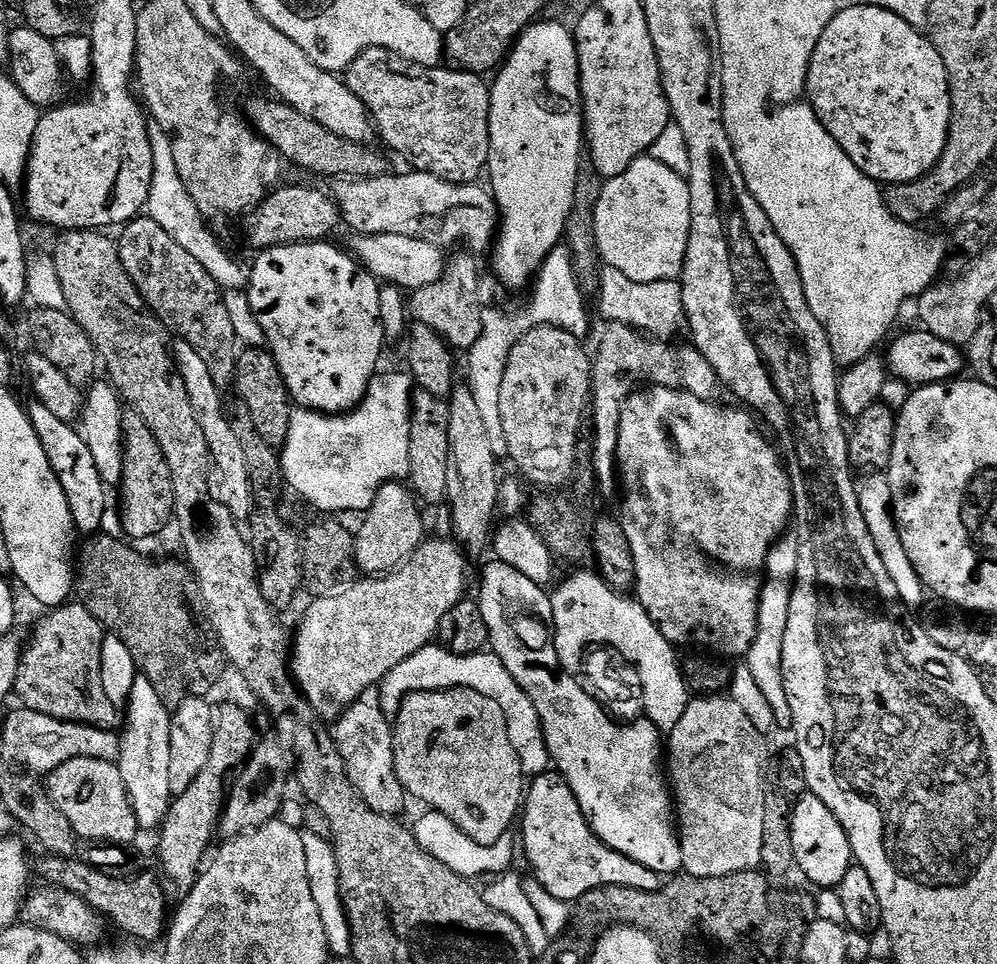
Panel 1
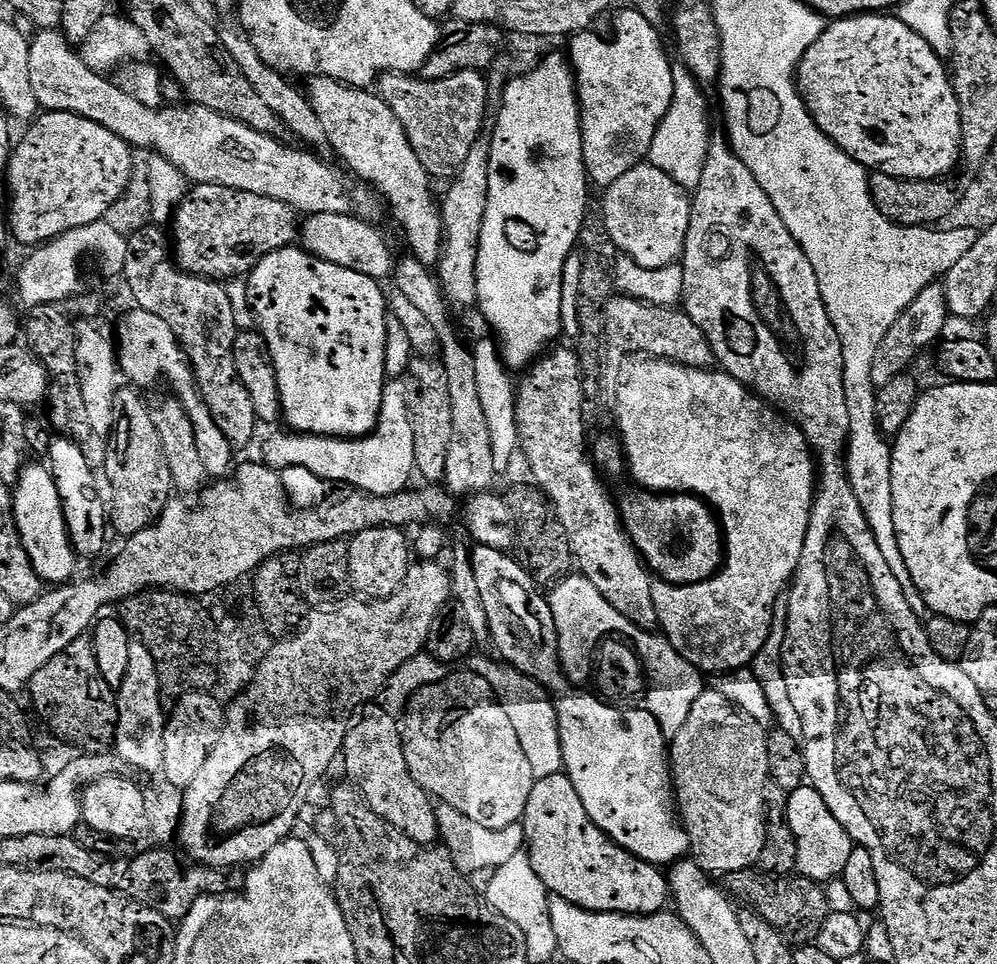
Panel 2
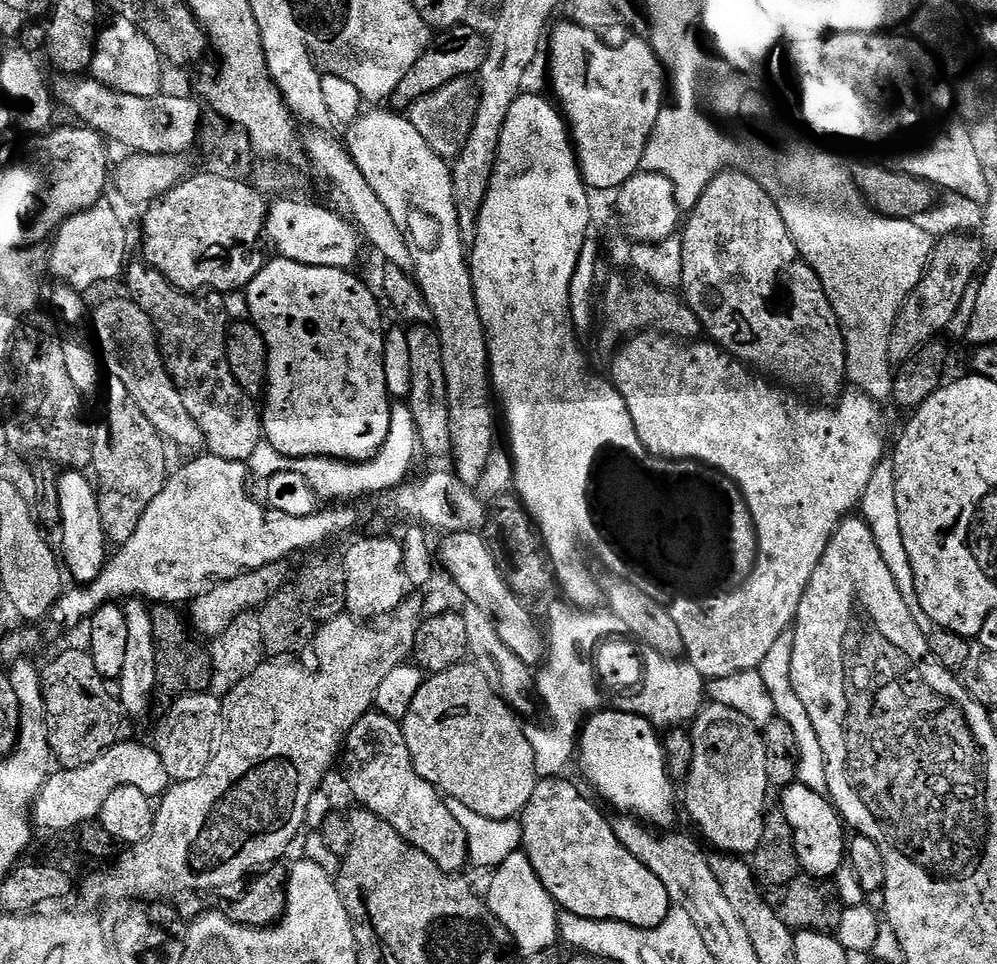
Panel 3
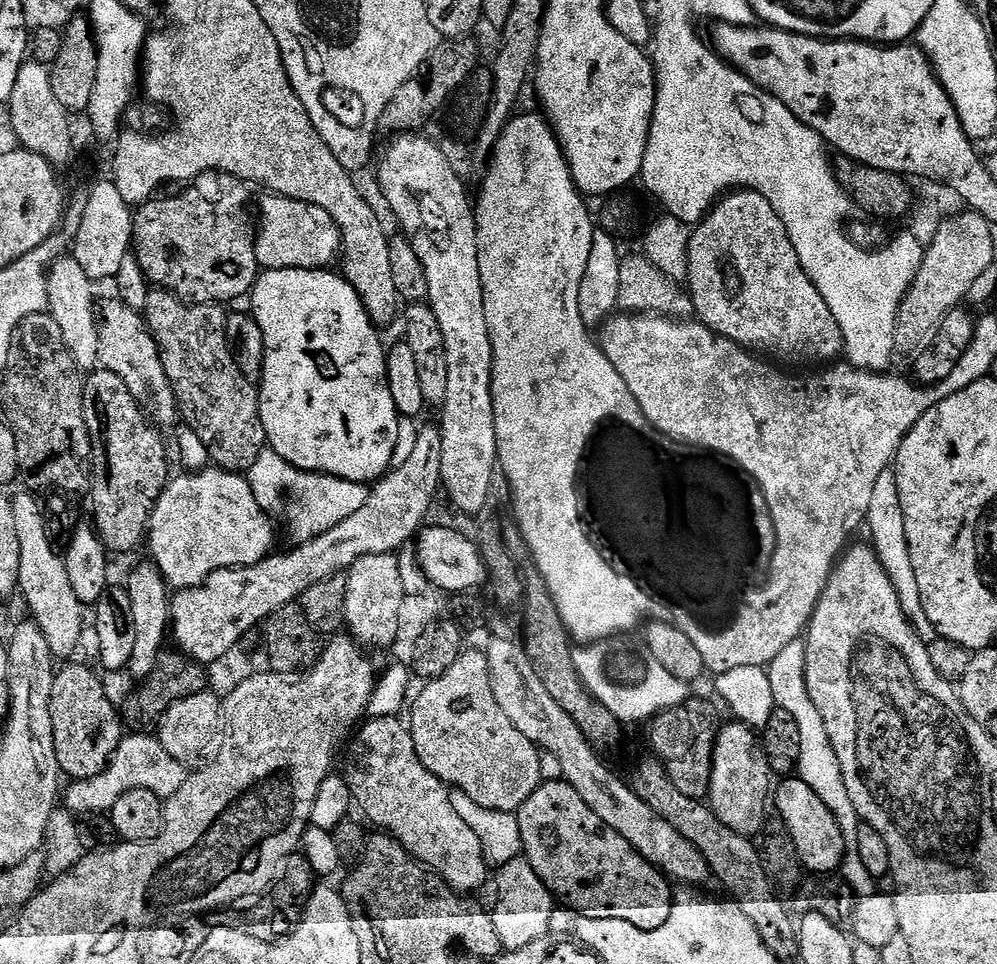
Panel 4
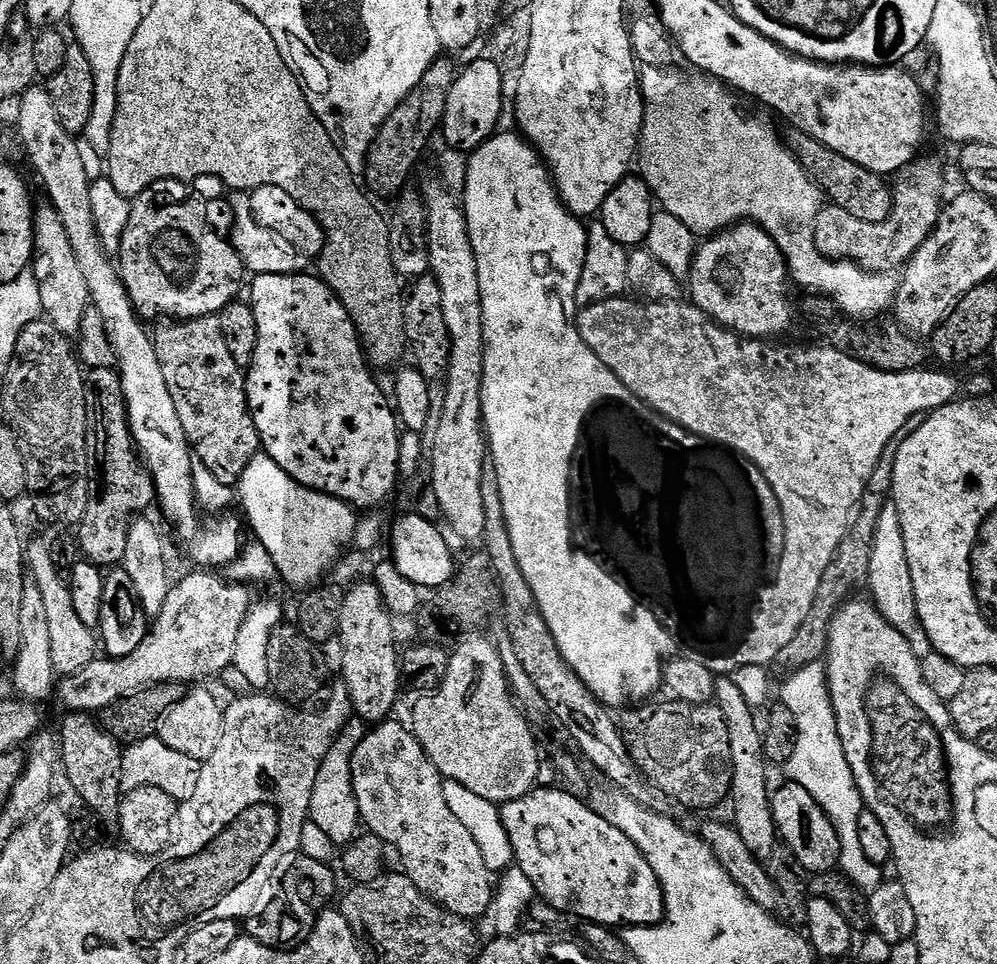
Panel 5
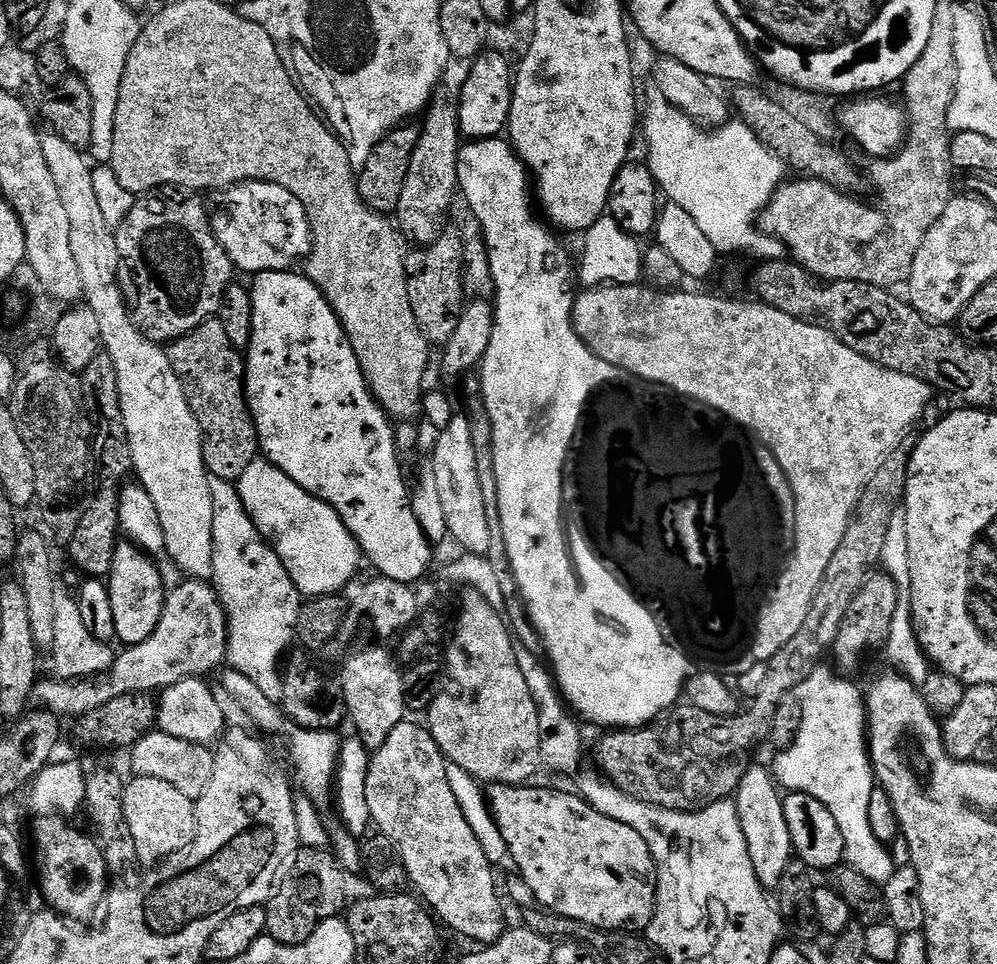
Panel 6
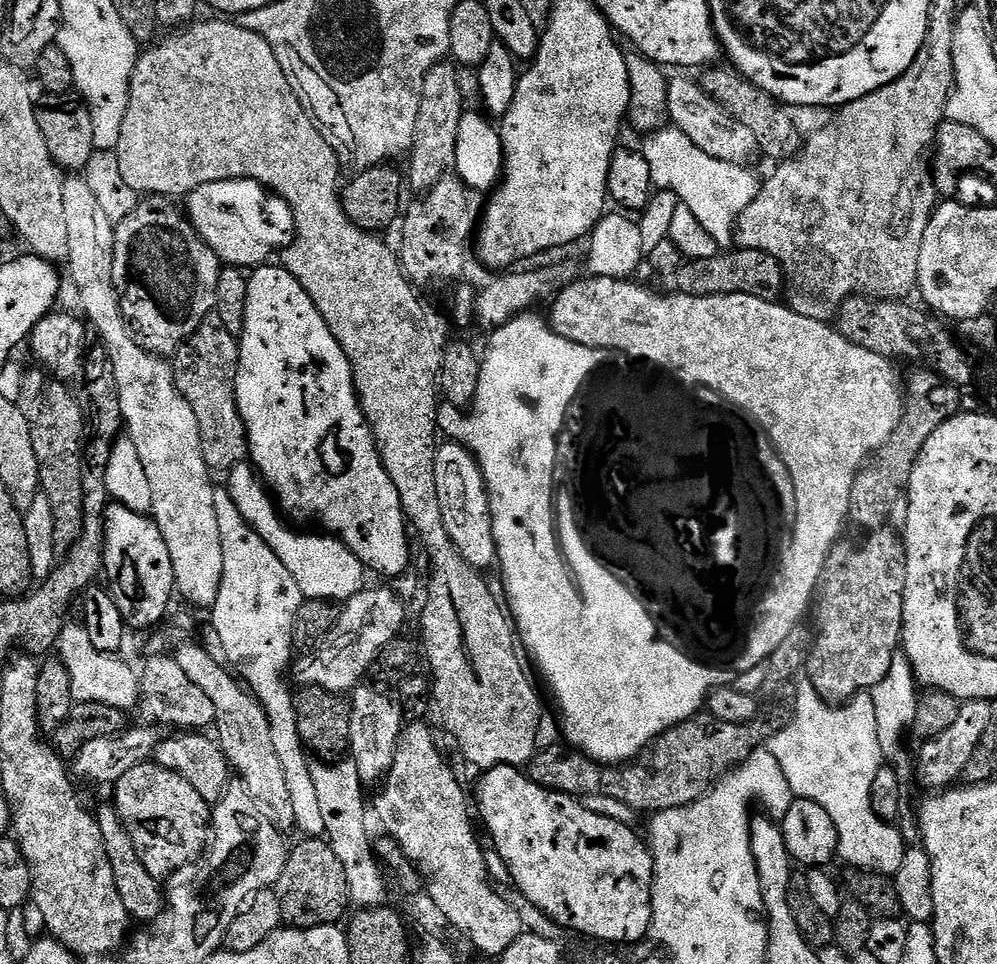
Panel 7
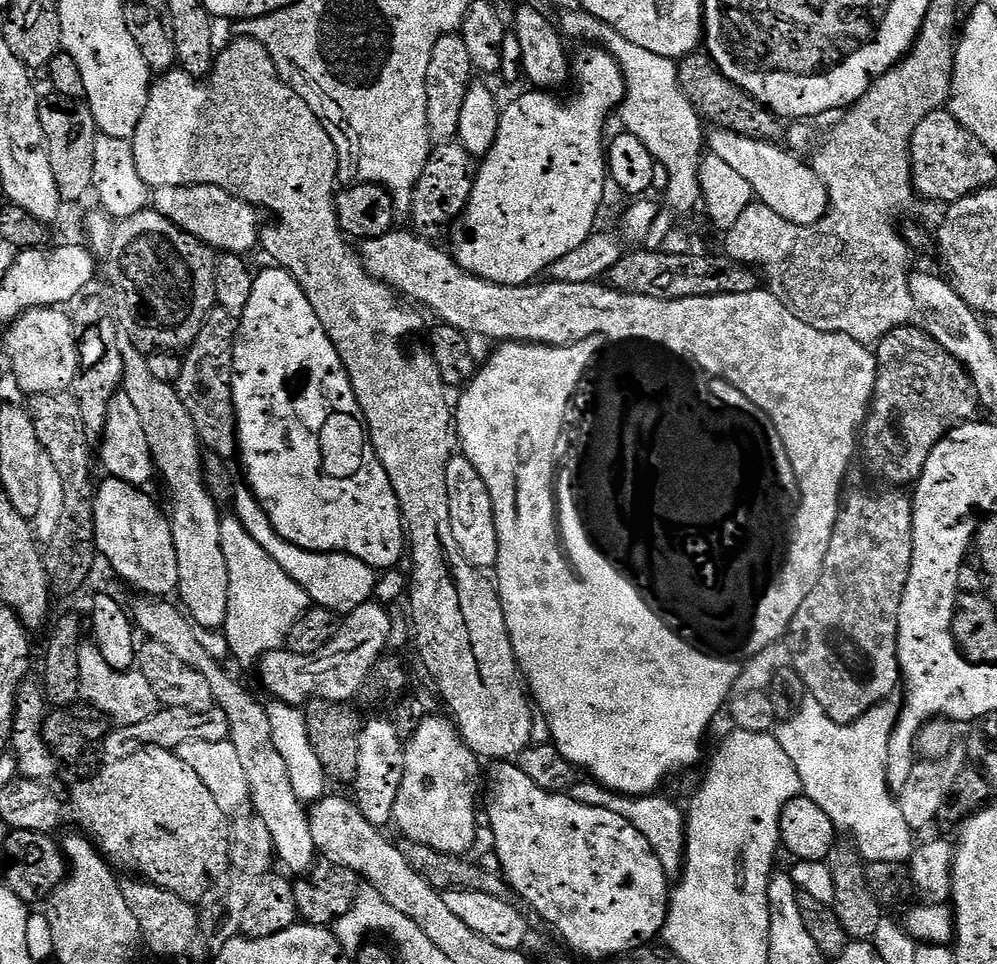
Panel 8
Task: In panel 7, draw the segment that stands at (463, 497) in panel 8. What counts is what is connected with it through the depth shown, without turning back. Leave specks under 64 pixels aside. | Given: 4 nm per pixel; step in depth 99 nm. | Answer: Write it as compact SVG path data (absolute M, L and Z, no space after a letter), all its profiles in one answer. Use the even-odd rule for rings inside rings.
M444 442L436 450L436 466L434 476L438 482L438 502L442 502L442 518L446 522L446 532L450 534L450 542L458 550L458 554L471 568L485 570L497 563L496 543L494 542L494 526L492 525L492 511L488 501L488 487L484 484L484 475L475 456L462 444Z

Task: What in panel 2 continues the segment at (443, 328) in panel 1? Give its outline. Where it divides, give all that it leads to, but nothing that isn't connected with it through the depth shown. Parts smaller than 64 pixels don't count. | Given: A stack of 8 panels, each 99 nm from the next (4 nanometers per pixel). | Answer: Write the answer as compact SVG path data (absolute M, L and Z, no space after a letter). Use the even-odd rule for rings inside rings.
M481 138L474 142L466 162L462 162L449 184L452 185L449 186L444 200L442 196L440 204L440 214L444 217L444 246L440 250L438 279L449 305L457 309L468 308L476 304L478 294L478 246L490 190L490 143L487 139Z

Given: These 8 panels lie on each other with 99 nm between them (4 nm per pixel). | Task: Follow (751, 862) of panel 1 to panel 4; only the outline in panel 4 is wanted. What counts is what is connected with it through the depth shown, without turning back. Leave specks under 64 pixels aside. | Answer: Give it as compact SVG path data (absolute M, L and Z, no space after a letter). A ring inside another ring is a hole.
M733 723L715 733L706 803L722 826L752 838L763 829L766 823L764 811L770 808L770 767L757 733L755 736L747 723Z

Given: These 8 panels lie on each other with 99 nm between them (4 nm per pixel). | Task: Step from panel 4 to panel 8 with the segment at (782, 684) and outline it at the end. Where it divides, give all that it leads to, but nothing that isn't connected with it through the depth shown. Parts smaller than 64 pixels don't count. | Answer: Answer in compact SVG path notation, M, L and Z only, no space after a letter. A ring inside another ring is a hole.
M811 698L805 699L797 707L793 716L783 721L775 729L776 741L786 750L790 762L798 770L800 787L803 795L809 796L826 814L830 814L830 822L841 833L849 832L851 843L860 854L861 860L873 864L874 862L898 862L903 864L912 857L914 849L914 833L910 826L906 826L906 818L902 818L902 810L897 797L886 782L886 750L890 742L890 734L896 725L898 715L897 705L892 702L875 704L862 718L853 724L839 724L834 722L818 706L818 702Z

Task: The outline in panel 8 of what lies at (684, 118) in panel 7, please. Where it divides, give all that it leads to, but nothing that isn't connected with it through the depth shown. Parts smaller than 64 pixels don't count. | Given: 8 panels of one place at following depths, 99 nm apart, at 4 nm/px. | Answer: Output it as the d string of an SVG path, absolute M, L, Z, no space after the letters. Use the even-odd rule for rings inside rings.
M713 127L706 136L706 148L711 155L722 158L722 162L726 162L726 166L730 166L730 170L735 170L741 178L746 178L746 182L750 182L753 197L759 203L765 204L770 210L774 210L774 214L782 214L782 218L786 218L786 222L794 222L798 226L810 226L816 224L821 218L828 213L828 191L822 182L822 178L818 178L818 174L812 169L809 163L804 164L797 153L789 150L787 147L781 146L779 143L771 140L755 140L749 136L743 136L737 132L731 132L725 128Z

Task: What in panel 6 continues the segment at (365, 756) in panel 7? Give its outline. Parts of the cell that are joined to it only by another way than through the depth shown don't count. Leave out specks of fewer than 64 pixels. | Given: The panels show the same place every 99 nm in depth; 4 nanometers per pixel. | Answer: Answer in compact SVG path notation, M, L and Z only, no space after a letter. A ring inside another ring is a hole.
M360 648L344 664L338 683L347 719L356 727L355 735L369 750L375 750L390 738L394 726L406 719L405 692L401 665L384 648Z

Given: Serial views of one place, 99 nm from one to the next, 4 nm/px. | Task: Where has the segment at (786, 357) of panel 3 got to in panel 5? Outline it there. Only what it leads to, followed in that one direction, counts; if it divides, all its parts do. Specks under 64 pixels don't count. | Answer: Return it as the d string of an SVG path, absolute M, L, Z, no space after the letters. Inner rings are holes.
M741 222L707 237L697 247L696 257L692 260L691 284L691 303L702 309L717 324L730 332L739 332L745 338L780 338L792 324L792 300L788 297L788 266L778 250L776 240L770 238L766 229L758 224Z

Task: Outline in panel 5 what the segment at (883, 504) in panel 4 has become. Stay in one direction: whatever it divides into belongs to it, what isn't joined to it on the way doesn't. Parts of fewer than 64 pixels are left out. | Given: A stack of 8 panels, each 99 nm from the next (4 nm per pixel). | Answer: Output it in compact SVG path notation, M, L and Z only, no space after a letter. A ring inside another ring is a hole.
M885 503L878 524L876 526L876 533L874 534L874 542L872 543L872 557L870 558L870 574L868 575L868 583L866 585L867 591L872 591L870 595L871 603L875 604L877 610L882 614L882 618L886 618L886 622L890 622L890 626L902 634L902 638L906 640L910 646L910 650L918 657L930 654L932 650L932 643L926 634L926 630L920 625L918 618L918 606L914 598L914 582L910 578L910 566L906 562L906 542L902 538L902 522L898 518L898 510L895 504Z

